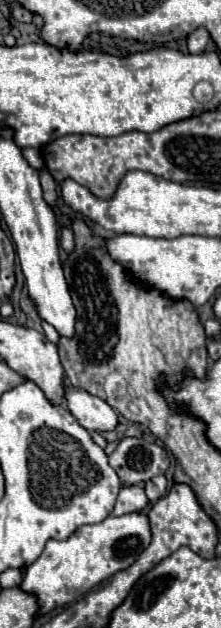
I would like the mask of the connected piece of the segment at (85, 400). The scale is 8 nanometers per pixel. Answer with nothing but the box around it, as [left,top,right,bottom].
[66,390,118,432]

